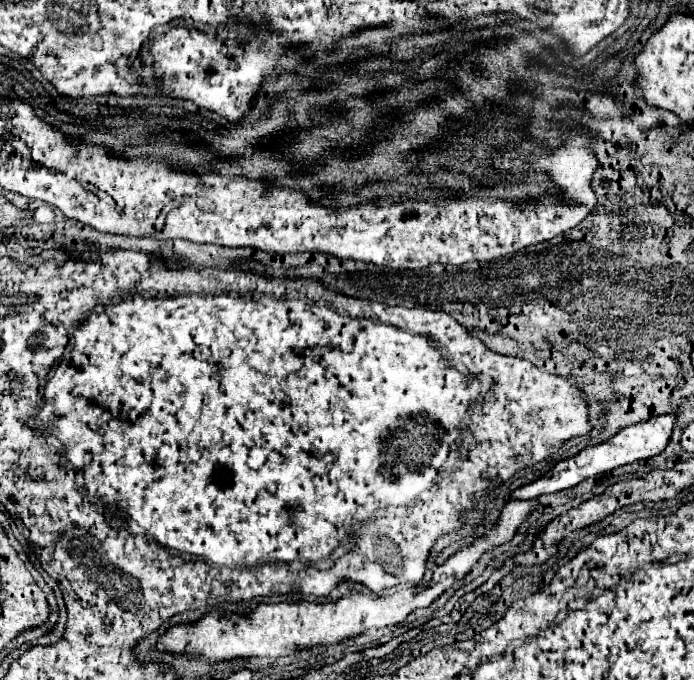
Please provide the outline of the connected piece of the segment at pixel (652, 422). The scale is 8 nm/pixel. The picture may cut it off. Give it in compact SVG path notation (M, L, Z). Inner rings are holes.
M652 416L650 420L646 422L638 422L638 424L632 424L632 426L626 426L622 428L618 434L614 434L608 442L602 442L602 444L596 444L596 446L588 446L584 450L580 450L576 456L568 458L568 460L560 460L550 472L546 472L542 478L526 484L526 486L520 486L516 488L512 494L510 494L510 500L534 500L542 494L552 494L552 492L558 492L558 490L566 490L566 488L572 488L576 486L578 482L590 478L590 476L596 476L596 474L602 474L602 472L608 472L612 468L618 468L618 466L624 466L624 464L630 464L630 462L636 462L640 458L650 458L650 456L656 456L660 454L664 448L666 448L666 442L672 434L672 426L674 426L674 416Z

